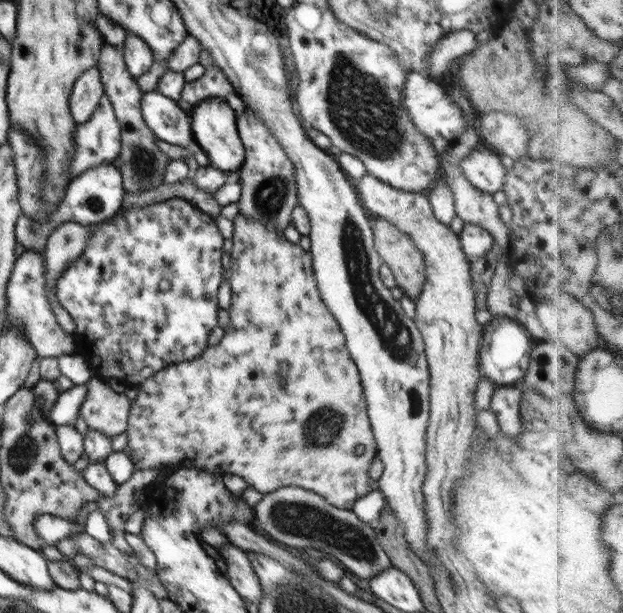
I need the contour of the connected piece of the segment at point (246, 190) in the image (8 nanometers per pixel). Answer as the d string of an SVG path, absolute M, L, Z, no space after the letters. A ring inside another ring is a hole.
M245 106L236 119L238 135L245 150L245 161L238 172L241 188L237 200L239 214L259 221L272 230L286 230L291 225L291 216L297 205L296 179L292 161L274 137L272 130L262 119Z

